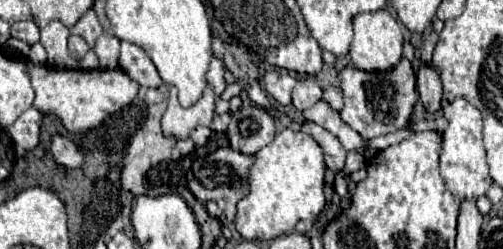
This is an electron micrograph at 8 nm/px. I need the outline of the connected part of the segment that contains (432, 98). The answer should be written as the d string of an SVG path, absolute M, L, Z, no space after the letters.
M421 67L419 75L417 75L417 89L419 89L419 99L425 105L427 113L437 113L441 107L441 81L439 81L439 73L433 67Z

